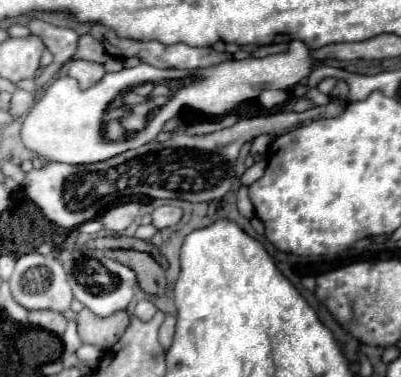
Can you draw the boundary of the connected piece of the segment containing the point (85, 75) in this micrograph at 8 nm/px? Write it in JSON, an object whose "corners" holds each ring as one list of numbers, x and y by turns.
{"corners":[[71,60,71,64,67,66,65,72,69,76,73,76,81,84,81,88,89,88,101,80,101,76,105,74,105,68,103,68,103,64,89,62,89,60]]}

